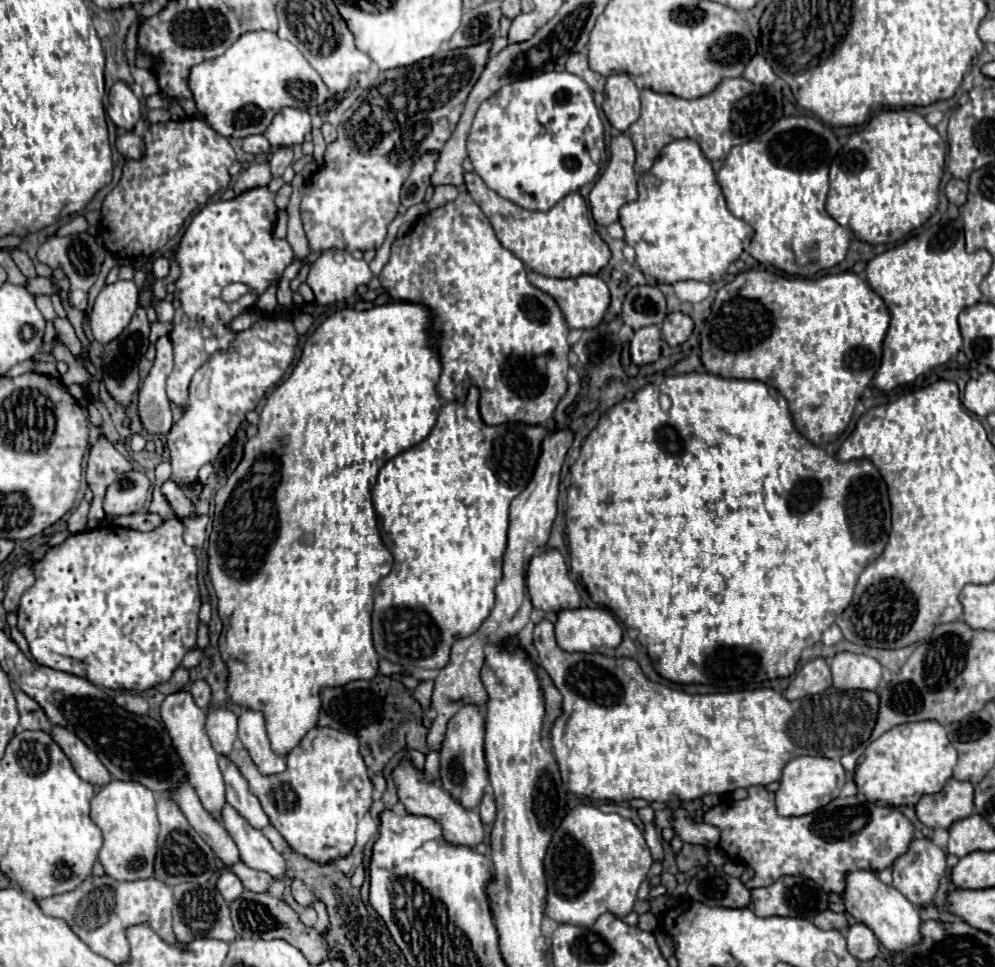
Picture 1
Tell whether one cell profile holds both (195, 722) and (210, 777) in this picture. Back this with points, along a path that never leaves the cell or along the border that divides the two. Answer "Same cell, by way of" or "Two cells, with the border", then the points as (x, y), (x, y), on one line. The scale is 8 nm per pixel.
Same cell, by way of (184, 752), (208, 779)

